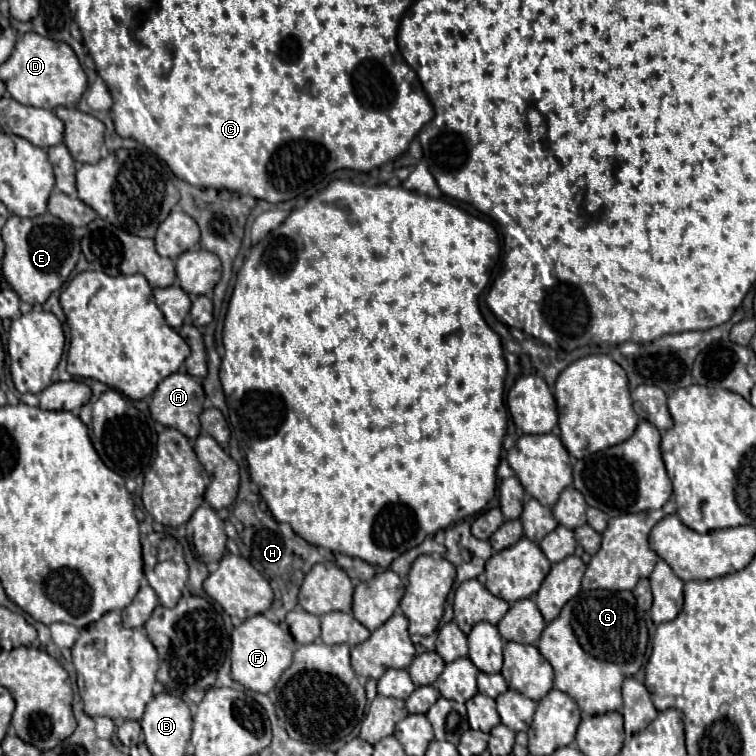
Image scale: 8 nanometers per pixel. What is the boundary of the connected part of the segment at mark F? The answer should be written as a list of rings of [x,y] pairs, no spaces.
[[[264,615],[248,617],[232,631],[232,679],[242,683],[246,689],[268,693],[274,689],[284,669],[292,663],[294,649],[296,645],[282,625],[270,621]]]

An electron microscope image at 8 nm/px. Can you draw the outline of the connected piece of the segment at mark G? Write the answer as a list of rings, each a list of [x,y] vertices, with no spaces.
[[[580,591],[572,597],[560,611],[560,615],[544,629],[538,651],[554,669],[554,687],[568,693],[576,699],[578,707],[588,715],[598,715],[606,711],[618,711],[622,707],[622,681],[634,675],[642,663],[648,643],[648,629],[646,623],[636,613],[636,599],[632,591]]]

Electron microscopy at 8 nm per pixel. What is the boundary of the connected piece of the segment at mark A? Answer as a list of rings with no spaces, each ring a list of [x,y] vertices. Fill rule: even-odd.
[[[178,371],[156,387],[150,401],[150,413],[158,423],[182,431],[188,439],[196,439],[200,435],[198,415],[204,409],[202,405],[202,385],[192,375]]]

